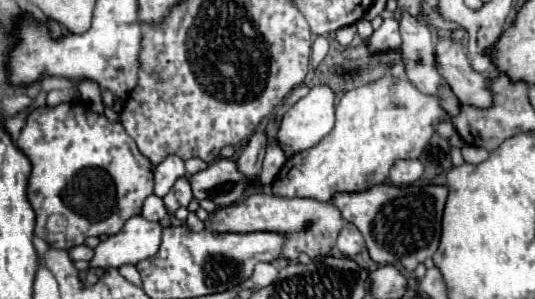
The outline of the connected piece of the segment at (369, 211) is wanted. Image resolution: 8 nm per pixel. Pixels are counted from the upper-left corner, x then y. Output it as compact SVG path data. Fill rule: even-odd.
M382 183L362 193L336 193L330 203L340 209L346 221L352 221L360 229L368 253L376 263L400 263L406 271L412 271L418 263L432 257L440 245L440 223L446 197L448 189L438 185Z

